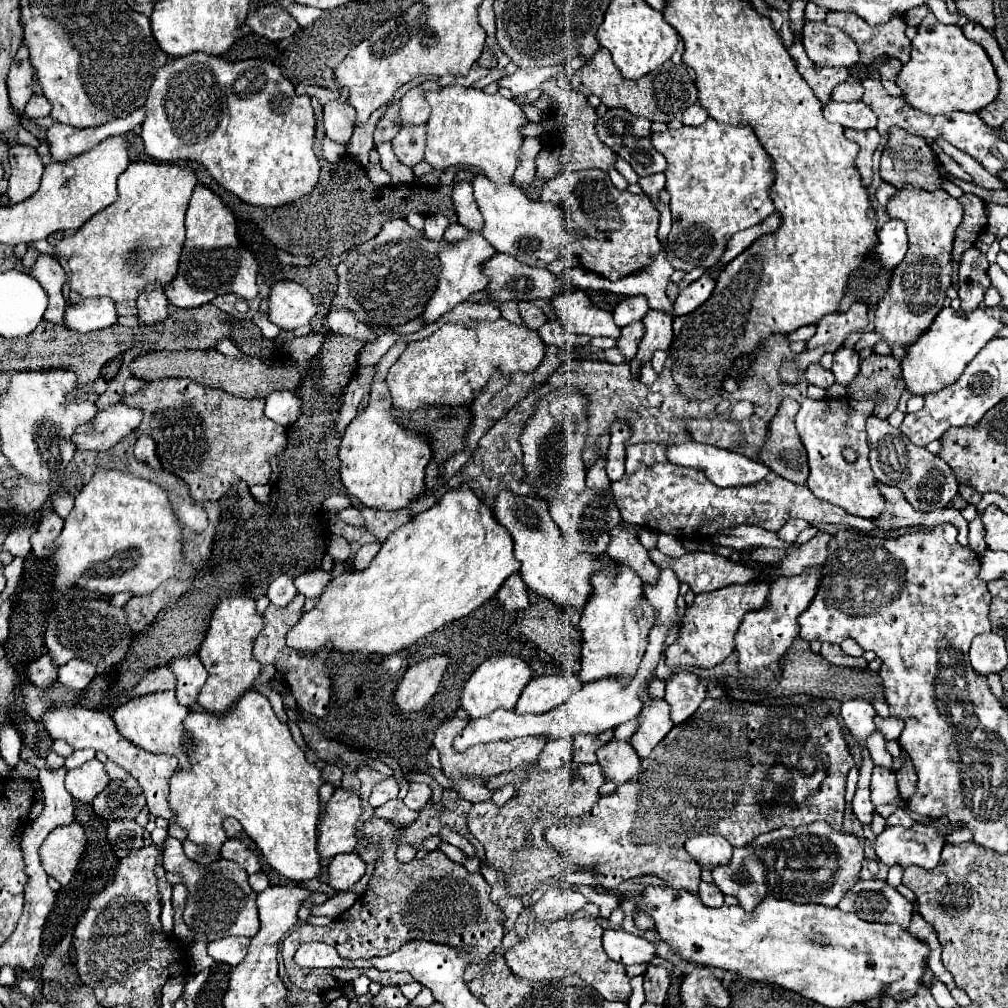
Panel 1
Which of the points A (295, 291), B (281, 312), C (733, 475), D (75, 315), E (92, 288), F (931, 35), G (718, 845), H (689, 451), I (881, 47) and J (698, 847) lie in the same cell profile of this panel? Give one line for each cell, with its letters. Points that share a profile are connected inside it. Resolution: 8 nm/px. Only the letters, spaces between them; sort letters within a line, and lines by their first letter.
A B
C H
D
E
F
G J
I

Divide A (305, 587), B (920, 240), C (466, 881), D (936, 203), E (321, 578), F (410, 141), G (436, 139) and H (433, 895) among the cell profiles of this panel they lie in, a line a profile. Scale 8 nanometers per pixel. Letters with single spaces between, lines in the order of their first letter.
A E
B D
C H
F
G

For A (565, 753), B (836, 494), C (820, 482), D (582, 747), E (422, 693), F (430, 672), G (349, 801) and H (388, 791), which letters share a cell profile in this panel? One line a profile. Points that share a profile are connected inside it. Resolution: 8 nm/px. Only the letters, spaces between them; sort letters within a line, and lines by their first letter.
A
B C
D
E F
G
H

